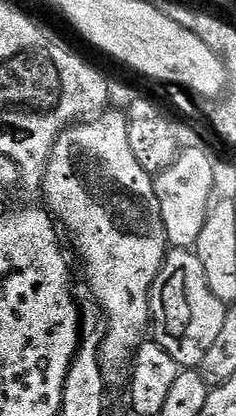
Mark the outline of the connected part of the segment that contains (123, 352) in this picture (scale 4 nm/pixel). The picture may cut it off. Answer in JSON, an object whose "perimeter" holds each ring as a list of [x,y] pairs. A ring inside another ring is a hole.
{"perimeter":[[[107,109],[97,117],[91,118],[89,121],[79,121],[72,127],[67,127],[62,135],[56,141],[56,145],[50,154],[50,160],[46,166],[46,176],[42,179],[40,194],[46,198],[45,206],[48,208],[51,216],[60,224],[61,230],[70,234],[70,239],[74,242],[74,247],[78,250],[78,255],[82,258],[82,263],[86,266],[86,283],[90,286],[93,302],[97,303],[103,316],[108,320],[106,327],[106,336],[102,338],[102,348],[98,356],[100,357],[100,365],[102,373],[106,377],[118,375],[122,370],[127,370],[128,364],[133,360],[134,355],[138,351],[138,347],[143,343],[145,333],[151,326],[150,317],[150,290],[154,288],[156,277],[162,268],[162,262],[165,261],[168,254],[168,244],[166,242],[166,234],[164,233],[164,221],[160,221],[160,205],[156,201],[156,193],[154,192],[154,180],[151,175],[144,169],[140,169],[140,161],[136,161],[136,157],[132,154],[132,147],[128,145],[128,125],[126,124],[125,114],[121,110],[113,111]]]}

